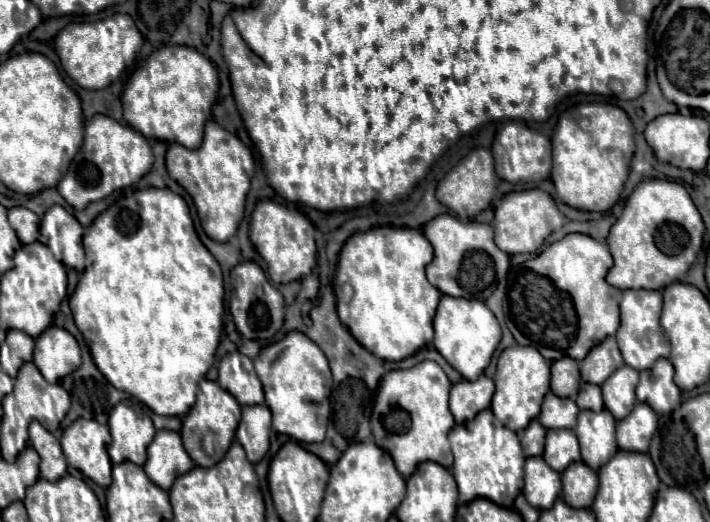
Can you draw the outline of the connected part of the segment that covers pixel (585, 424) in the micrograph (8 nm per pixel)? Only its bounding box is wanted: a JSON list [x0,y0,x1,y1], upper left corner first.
[573,409,617,471]

